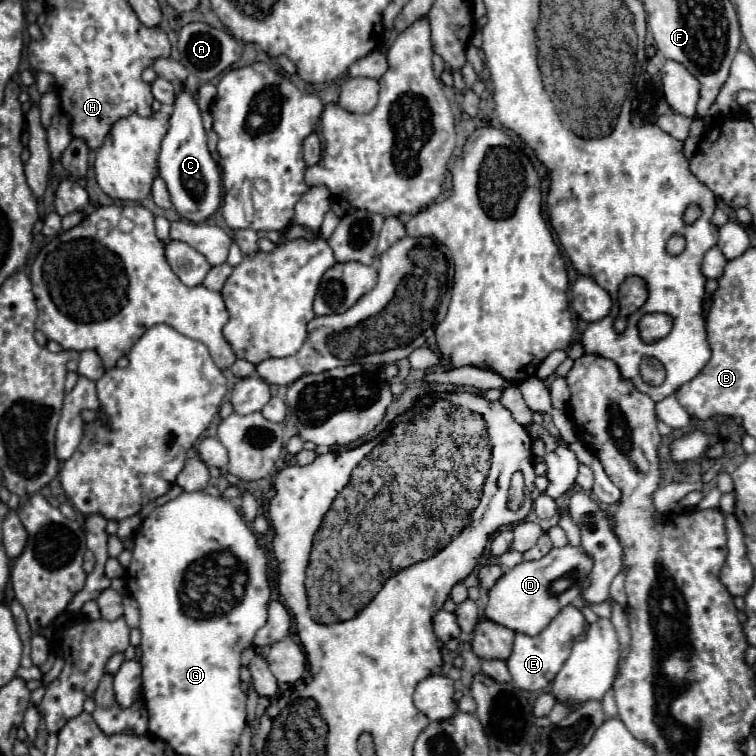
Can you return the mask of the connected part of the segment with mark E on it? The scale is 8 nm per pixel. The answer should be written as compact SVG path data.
M565 606L551 622L549 626L537 634L535 638L525 636L525 634L515 634L515 644L513 644L513 654L507 660L509 672L513 676L513 684L521 690L543 690L549 686L549 682L555 678L559 668L569 656L569 646L571 640L579 638L583 630L587 628L585 616L577 606Z

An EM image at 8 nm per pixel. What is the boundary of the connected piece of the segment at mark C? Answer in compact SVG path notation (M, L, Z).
M187 86L181 88L173 104L169 130L161 142L159 170L161 178L167 184L171 202L183 220L205 222L211 214L215 214L215 210L221 204L221 174L217 162L209 154L201 112L197 108L193 92Z

